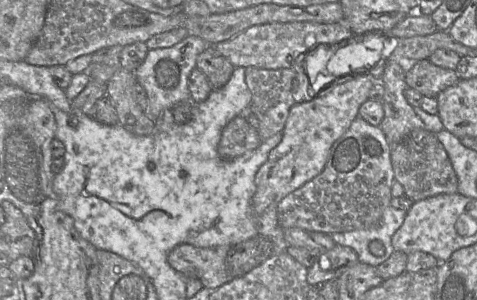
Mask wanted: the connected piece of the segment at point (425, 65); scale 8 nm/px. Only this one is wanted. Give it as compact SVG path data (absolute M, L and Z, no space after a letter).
M422 59L406 72L405 80L407 87L417 90L423 96L436 97L460 79L455 70L436 66L429 59Z

